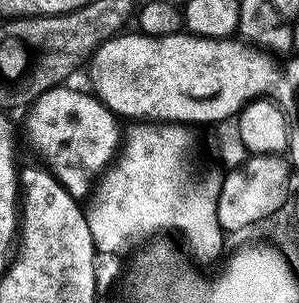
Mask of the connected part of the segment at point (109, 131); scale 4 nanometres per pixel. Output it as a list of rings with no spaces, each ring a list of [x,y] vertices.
[[[66,84],[45,91],[31,102],[27,113],[27,137],[55,178],[76,199],[88,196],[100,171],[114,158],[121,143],[121,125],[114,113],[103,105],[98,96],[79,89],[67,89]]]

